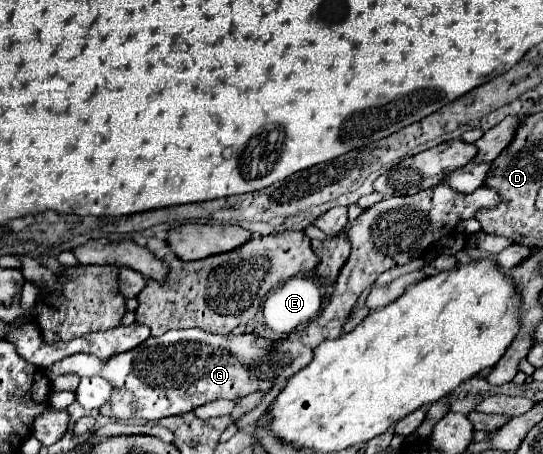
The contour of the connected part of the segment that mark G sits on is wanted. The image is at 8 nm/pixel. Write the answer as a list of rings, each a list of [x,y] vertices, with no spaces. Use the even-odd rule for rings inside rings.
[[[437,185],[435,189],[419,191],[417,195],[389,197],[373,207],[365,209],[349,227],[351,255],[345,261],[335,281],[331,301],[321,313],[299,331],[289,333],[285,339],[269,341],[255,333],[243,335],[213,335],[203,329],[179,329],[167,331],[159,337],[149,337],[133,351],[113,355],[107,363],[101,363],[95,355],[69,355],[61,363],[43,369],[50,381],[67,373],[75,375],[101,375],[113,385],[109,399],[109,415],[115,419],[163,419],[171,415],[189,413],[193,407],[215,399],[239,399],[253,391],[269,391],[275,385],[283,385],[291,375],[301,371],[313,359],[315,347],[325,339],[337,339],[341,327],[363,289],[371,287],[375,279],[395,267],[405,265],[413,257],[427,255],[441,235],[447,235],[459,221],[471,219],[481,207],[495,207],[499,195],[493,189],[479,187],[477,191],[463,195],[449,187]]]

